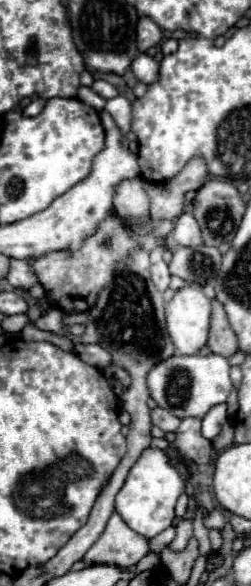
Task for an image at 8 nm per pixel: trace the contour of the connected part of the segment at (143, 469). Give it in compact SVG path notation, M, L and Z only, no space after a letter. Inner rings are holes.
M150 447L142 453L142 457L134 463L130 469L122 489L116 495L114 501L114 511L124 519L124 523L132 529L138 531L144 539L154 539L158 533L168 529L174 521L174 507L184 489L184 481L180 479L178 471L168 463L168 457L164 455L162 449Z

